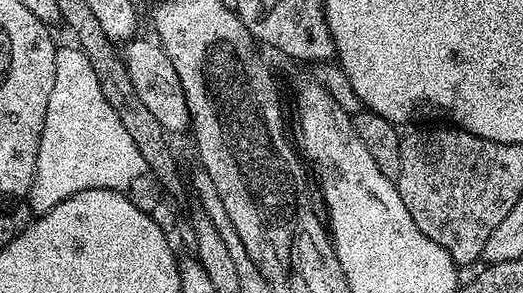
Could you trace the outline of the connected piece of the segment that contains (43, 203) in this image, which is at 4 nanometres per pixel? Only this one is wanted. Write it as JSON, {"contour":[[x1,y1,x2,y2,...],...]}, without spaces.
{"contour":[[60,46,55,53,53,94,45,113,33,185,25,196,36,216,49,213,49,209,85,189,123,191,133,177,141,177,147,171,145,157,141,157,133,137,125,133,125,125,121,125,101,94,89,57,78,46,70,46]]}

